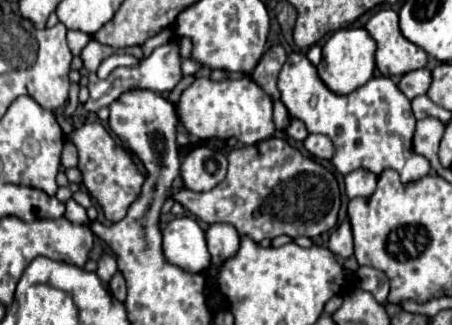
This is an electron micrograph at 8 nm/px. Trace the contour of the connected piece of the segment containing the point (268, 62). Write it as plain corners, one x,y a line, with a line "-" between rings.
271,45
265,55
261,57
259,65
253,69
251,77
255,79
255,83
273,99
279,99
279,89
277,89
277,73
283,67
287,59
287,53
281,45

